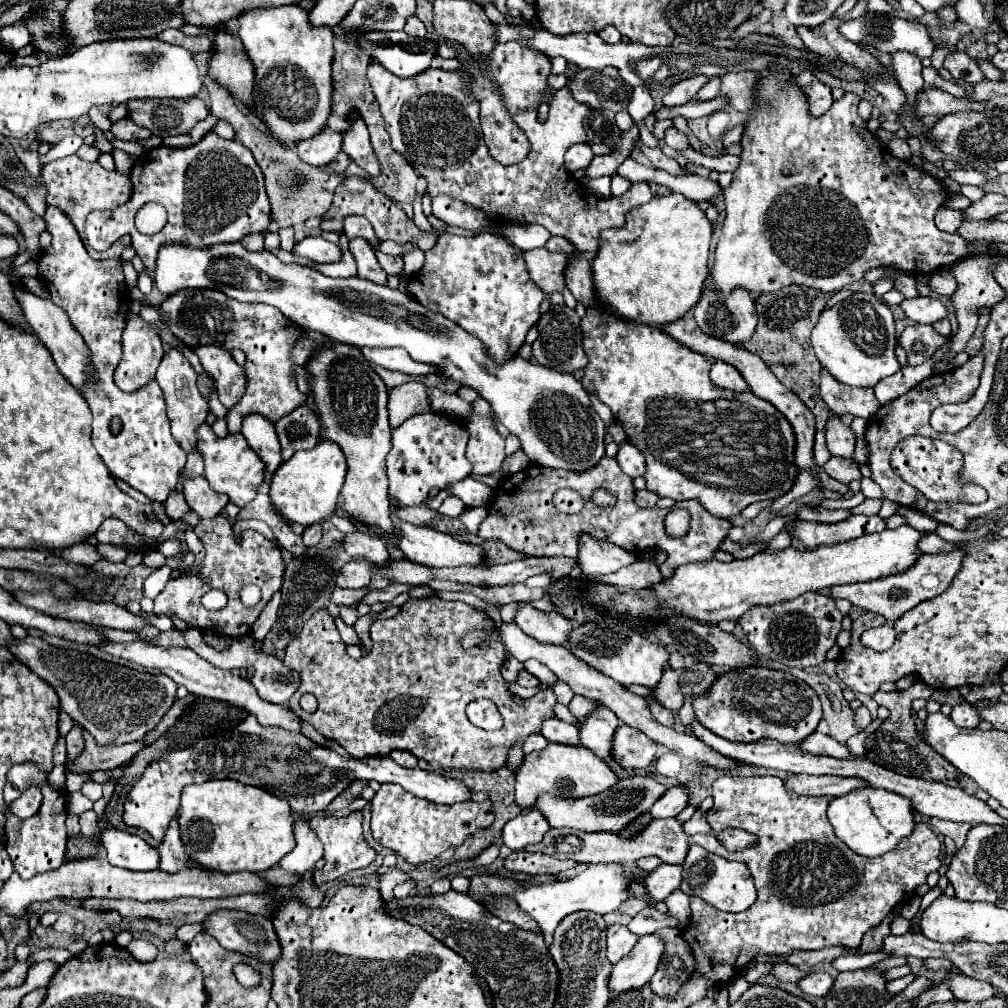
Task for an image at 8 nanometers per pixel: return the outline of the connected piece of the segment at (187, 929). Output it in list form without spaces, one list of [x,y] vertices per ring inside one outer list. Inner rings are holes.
[[[194,923],[194,925],[184,925],[184,927],[180,927],[178,929],[178,939],[180,941],[184,941],[184,943],[190,943],[198,935],[198,933],[202,933],[202,927],[204,927],[204,923]]]

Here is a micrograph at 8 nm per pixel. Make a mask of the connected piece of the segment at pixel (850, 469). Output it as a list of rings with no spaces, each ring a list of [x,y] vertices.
[[[832,457],[826,465],[824,465],[824,471],[834,477],[836,481],[848,485],[850,481],[854,479],[862,479],[860,471],[858,471],[858,465],[854,461],[848,461],[848,459],[838,459],[838,457]]]

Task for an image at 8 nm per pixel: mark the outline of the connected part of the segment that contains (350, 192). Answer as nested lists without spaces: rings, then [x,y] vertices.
[[[346,175],[344,183],[340,183],[340,187],[336,187],[336,195],[334,195],[332,207],[324,215],[326,221],[322,223],[322,229],[342,233],[342,219],[348,217],[348,215],[364,215],[372,223],[372,227],[374,227],[380,241],[384,241],[384,239],[392,239],[396,243],[414,241],[422,251],[428,251],[436,243],[436,239],[440,237],[438,229],[432,229],[432,231],[418,229],[412,223],[412,219],[408,219],[406,213],[396,203],[392,203],[386,195],[380,195],[380,191],[376,191],[370,185],[370,181],[366,177],[362,177],[362,175]]]

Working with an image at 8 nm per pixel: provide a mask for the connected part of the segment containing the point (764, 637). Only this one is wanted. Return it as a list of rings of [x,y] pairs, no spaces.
[[[804,593],[792,601],[772,607],[754,607],[738,619],[748,643],[758,655],[764,655],[786,667],[814,667],[826,661],[826,653],[836,645],[840,633],[840,613],[834,599],[822,593]]]

